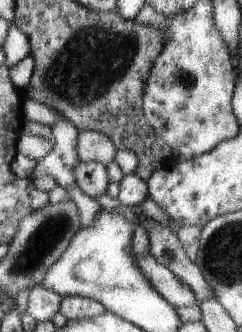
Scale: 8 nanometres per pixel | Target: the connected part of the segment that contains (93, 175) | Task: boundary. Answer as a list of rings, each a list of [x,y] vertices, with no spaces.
[[[80,162],[75,169],[77,186],[92,199],[104,199],[108,195],[107,169],[94,162]]]

